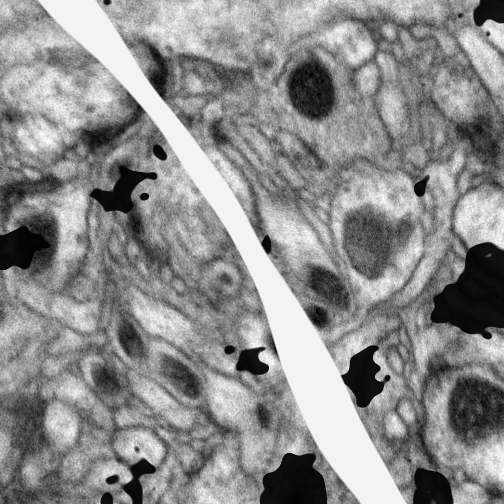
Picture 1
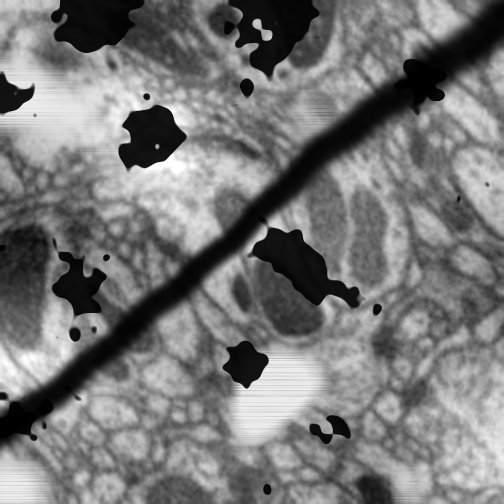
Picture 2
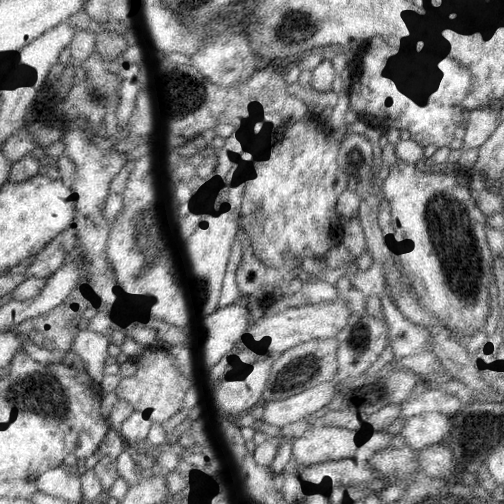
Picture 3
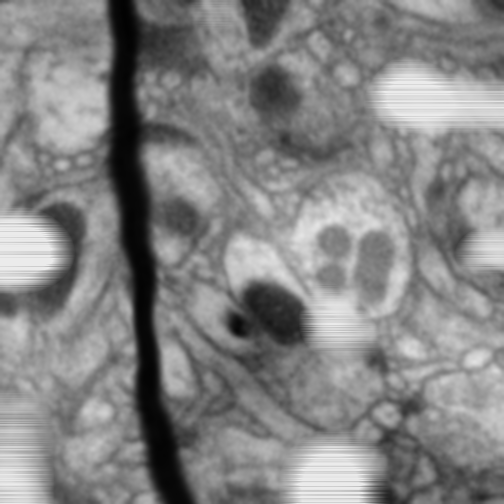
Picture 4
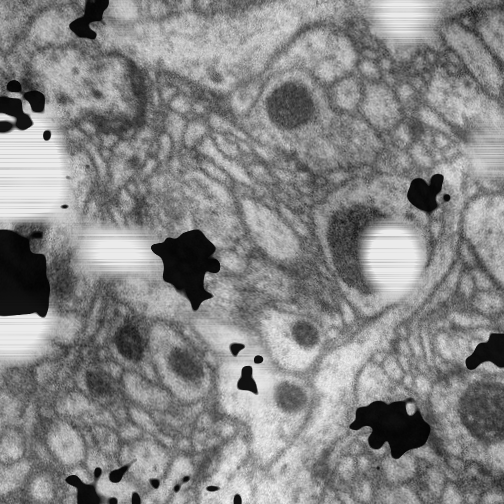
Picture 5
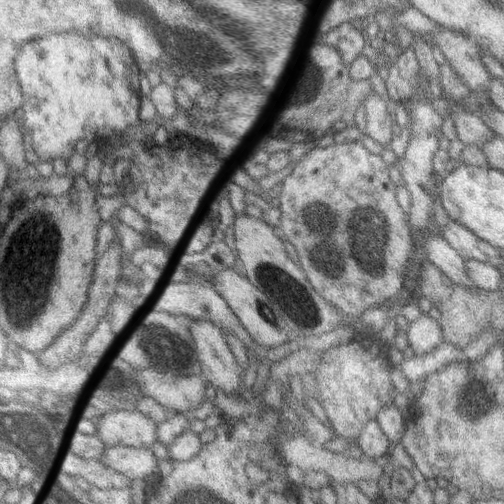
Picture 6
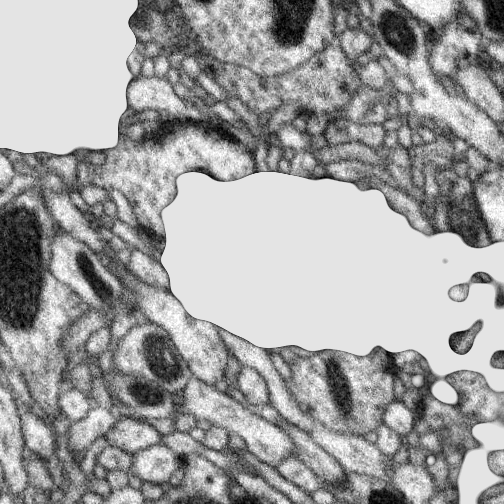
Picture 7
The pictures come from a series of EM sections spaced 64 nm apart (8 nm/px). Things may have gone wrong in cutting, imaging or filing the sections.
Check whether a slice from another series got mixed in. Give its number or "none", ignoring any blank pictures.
none

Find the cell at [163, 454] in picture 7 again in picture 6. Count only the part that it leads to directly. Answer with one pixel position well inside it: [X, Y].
[135, 464]

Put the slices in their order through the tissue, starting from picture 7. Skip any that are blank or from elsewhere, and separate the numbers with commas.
7, 2, 4, 6, 3, 1, 5

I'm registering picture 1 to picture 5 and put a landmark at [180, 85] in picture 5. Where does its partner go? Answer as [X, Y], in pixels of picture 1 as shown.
[203, 66]

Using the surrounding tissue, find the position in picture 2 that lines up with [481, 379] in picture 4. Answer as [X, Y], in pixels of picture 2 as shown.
[488, 362]

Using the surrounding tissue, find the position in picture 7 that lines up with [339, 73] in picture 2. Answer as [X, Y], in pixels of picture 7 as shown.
[316, 53]

